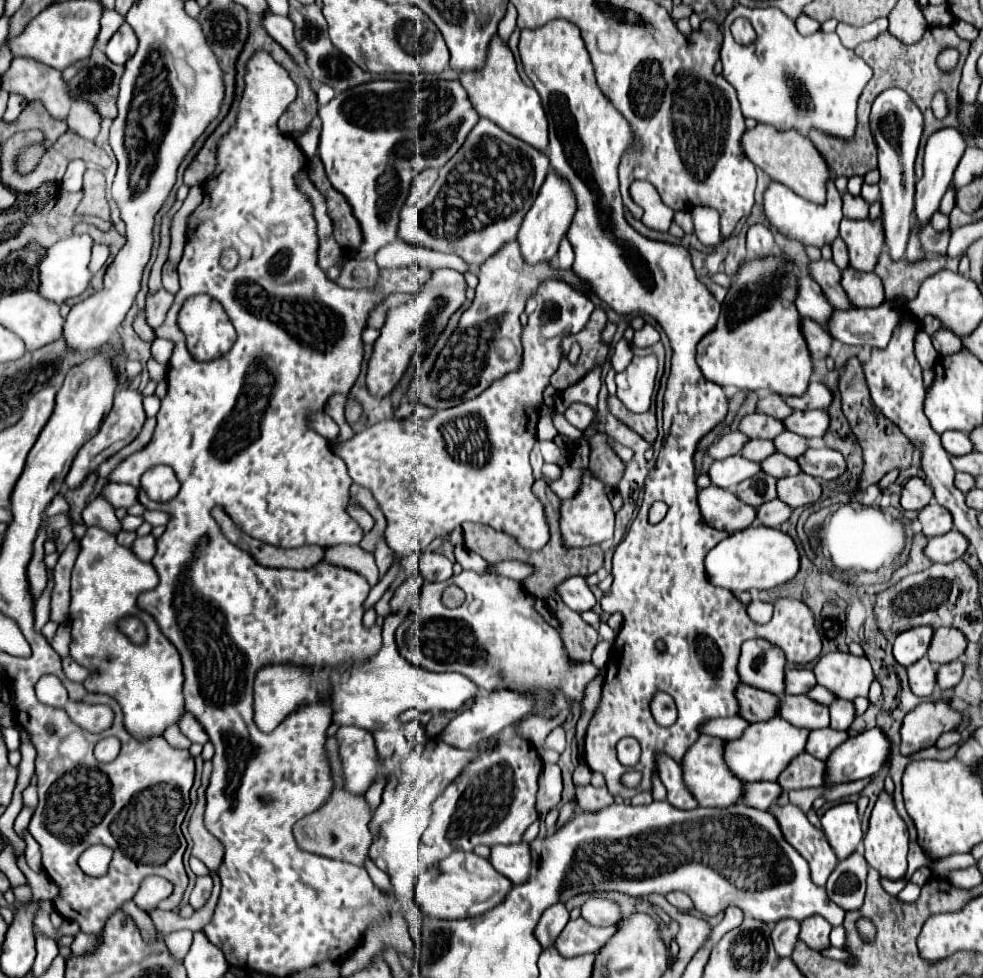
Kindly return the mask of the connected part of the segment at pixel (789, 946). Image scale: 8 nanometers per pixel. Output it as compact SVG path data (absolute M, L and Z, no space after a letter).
M795 919L777 921L775 927L773 927L773 933L771 933L777 955L789 957L795 943L797 943L797 937L799 937L799 923Z

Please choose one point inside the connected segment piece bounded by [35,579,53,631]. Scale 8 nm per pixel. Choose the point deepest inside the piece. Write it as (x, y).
(42, 606)

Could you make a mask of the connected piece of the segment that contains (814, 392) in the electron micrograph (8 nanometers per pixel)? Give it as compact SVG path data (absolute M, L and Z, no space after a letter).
M811 381L805 395L785 397L785 403L789 403L789 407L801 409L801 411L805 411L805 409L827 409L831 403L831 393L823 383Z

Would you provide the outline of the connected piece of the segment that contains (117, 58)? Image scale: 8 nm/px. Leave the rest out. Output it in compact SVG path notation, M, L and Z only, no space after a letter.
M123 23L121 29L105 45L105 55L117 65L125 65L133 57L135 49L137 49L137 35L127 23Z

